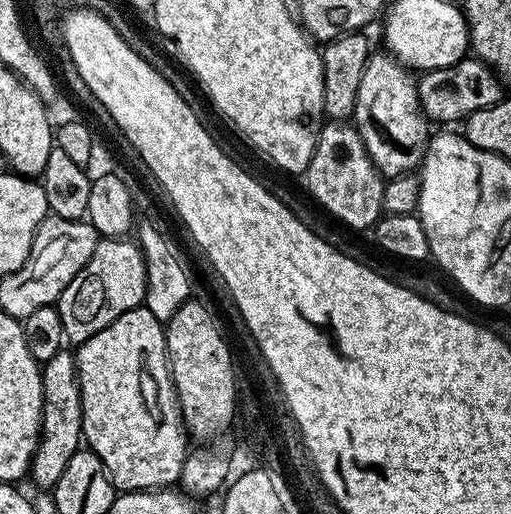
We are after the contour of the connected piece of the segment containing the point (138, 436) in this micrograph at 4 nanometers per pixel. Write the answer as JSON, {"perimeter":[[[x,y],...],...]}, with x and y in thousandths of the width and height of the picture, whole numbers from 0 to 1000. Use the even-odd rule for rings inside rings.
{"perimeter":[[[282,597],[243,605],[243,613],[235,613],[235,621],[227,621],[219,628],[211,628],[211,636],[204,636],[204,644],[188,644],[188,652],[180,652],[180,660],[151,673],[149,693],[153,696],[153,743],[160,763],[160,846],[166,864],[192,887],[196,901],[204,901],[207,922],[215,926],[215,938],[223,942],[225,953],[241,959],[274,959],[339,946],[354,930],[356,911],[368,887],[368,872],[364,874],[368,842],[360,833],[356,800],[348,792],[348,767],[341,763],[341,735],[333,730],[333,698],[325,693],[325,642],[319,626],[309,625],[305,613],[297,613],[297,605],[290,605]]]}

